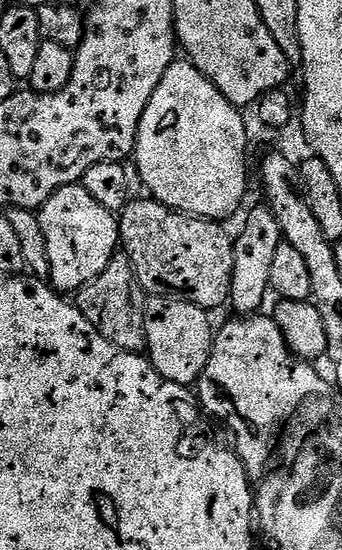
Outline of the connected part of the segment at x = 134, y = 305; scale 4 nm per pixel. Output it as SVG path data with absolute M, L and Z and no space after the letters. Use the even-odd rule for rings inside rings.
M123 253L113 255L110 265L102 269L102 273L94 281L90 281L75 296L74 306L84 314L86 321L106 337L118 349L123 351L143 352L147 348L146 341L146 317L144 305L146 292L136 279L136 270L132 262Z

